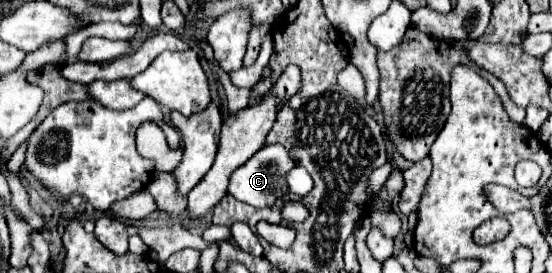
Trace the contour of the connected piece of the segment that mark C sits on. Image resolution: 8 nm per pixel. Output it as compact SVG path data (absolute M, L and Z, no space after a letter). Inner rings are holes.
M280 144L264 146L244 166L240 166L236 172L232 172L228 192L236 200L246 202L254 208L268 208L276 202L276 198L280 198L288 190L288 186L284 182L284 172L288 172L292 166L294 166L294 160L288 156L284 146L280 146Z

